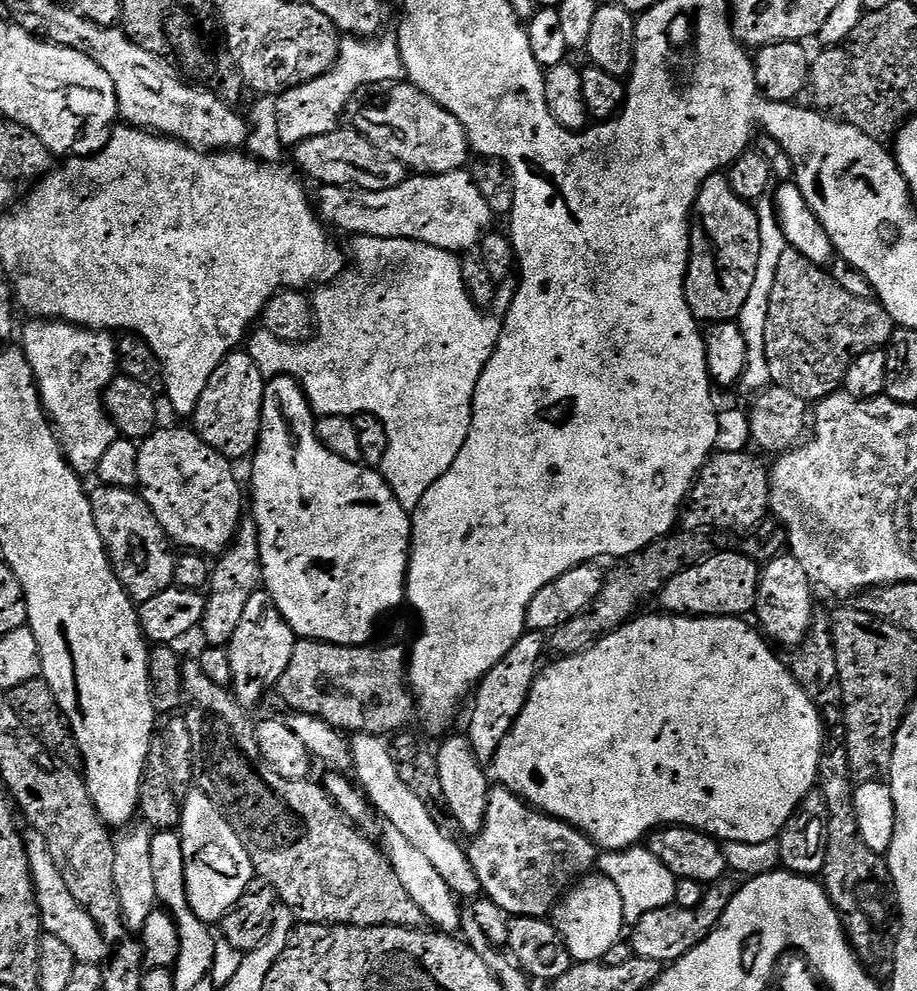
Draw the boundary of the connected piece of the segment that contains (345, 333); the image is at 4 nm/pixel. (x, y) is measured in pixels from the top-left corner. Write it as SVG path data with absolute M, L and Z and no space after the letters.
M388 246L385 252L376 252L373 256L351 257L350 266L331 280L328 284L321 284L311 293L312 313L316 315L316 326L312 339L305 340L302 344L283 345L284 368L283 375L292 376L300 384L300 389L306 394L312 411L317 417L321 416L346 416L354 417L359 412L365 412L371 416L377 416L386 426L386 438L388 449L386 458L382 458L382 466L378 469L385 482L390 486L394 498L402 502L402 506L410 514L422 502L422 497L450 466L454 466L454 458L466 446L466 438L470 434L470 422L472 421L472 403L478 386L478 378L482 378L482 370L486 362L494 354L494 350L500 341L502 320L499 315L487 316L485 309L475 304L472 296L464 289L462 278L461 257L454 252L438 250L437 248L425 248L423 246Z

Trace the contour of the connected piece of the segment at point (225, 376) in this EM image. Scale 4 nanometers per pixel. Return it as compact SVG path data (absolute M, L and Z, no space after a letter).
M237 350L210 374L210 382L206 382L206 390L202 390L202 398L196 403L194 431L214 450L233 462L251 457L260 440L260 419L262 418L262 402L266 375L256 365L256 360L245 350Z

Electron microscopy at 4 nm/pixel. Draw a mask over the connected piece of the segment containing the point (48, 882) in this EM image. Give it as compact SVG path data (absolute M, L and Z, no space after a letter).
M37 830L30 832L26 836L28 861L32 867L32 884L36 887L36 904L40 907L40 922L43 931L49 936L59 938L74 954L77 964L103 965L109 948L103 941L96 920L70 894L69 887L66 886L65 879L58 872L58 867L50 856L50 850L47 848L42 834Z

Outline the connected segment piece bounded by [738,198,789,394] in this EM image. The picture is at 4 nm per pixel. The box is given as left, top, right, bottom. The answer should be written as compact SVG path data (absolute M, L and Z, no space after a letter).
M771 199L755 201L758 230L762 238L762 254L758 254L758 274L754 274L754 287L746 297L746 306L742 306L738 323L742 338L746 338L746 366L740 376L739 387L749 394L763 392L772 384L770 366L766 366L766 318L770 314L770 290L774 290L774 274L778 270L778 261L788 247L788 240L782 234L780 220L776 216L776 205Z

